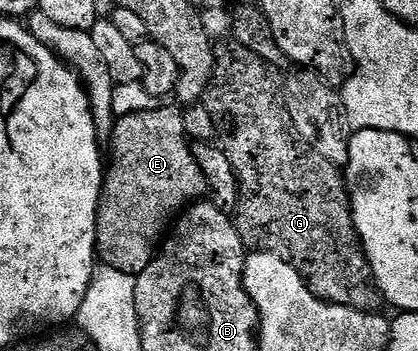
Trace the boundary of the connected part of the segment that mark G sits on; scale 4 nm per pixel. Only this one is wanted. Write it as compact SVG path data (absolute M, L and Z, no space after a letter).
M228 40L214 51L214 75L204 95L204 105L216 124L216 142L232 160L238 177L238 209L236 225L244 245L254 252L280 256L304 280L304 284L322 302L359 310L365 314L381 311L382 293L374 285L374 277L354 227L350 211L350 192L343 171L316 152L296 132L286 107L284 78L255 52Z

